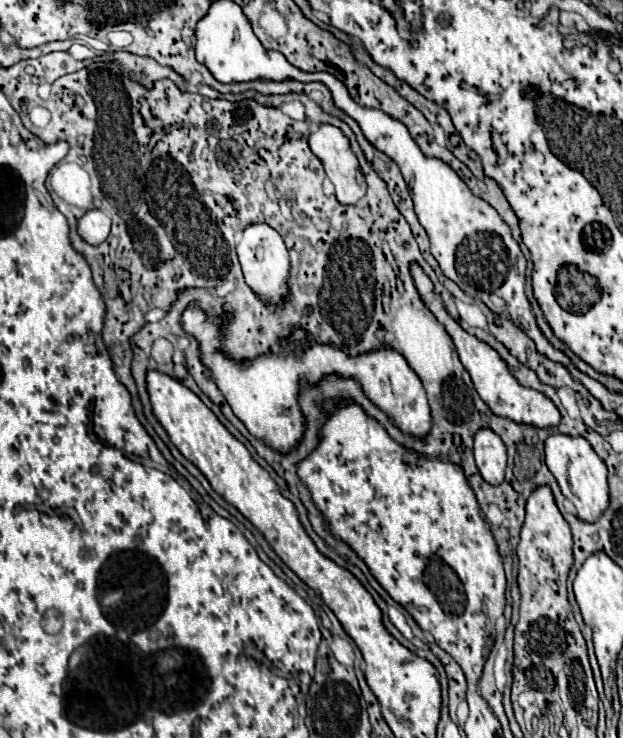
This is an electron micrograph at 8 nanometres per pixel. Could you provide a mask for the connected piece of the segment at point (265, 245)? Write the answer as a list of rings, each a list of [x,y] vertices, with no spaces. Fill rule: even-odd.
[[[265,222],[249,224],[243,230],[243,240],[237,244],[237,256],[247,284],[269,304],[281,304],[283,298],[287,296],[287,274],[289,274],[289,256],[281,234]]]

